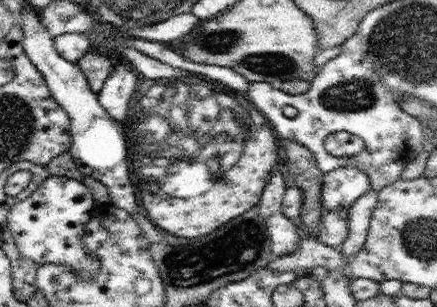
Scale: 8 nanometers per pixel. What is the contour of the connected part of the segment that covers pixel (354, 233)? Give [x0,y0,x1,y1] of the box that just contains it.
[337,190,378,257]

